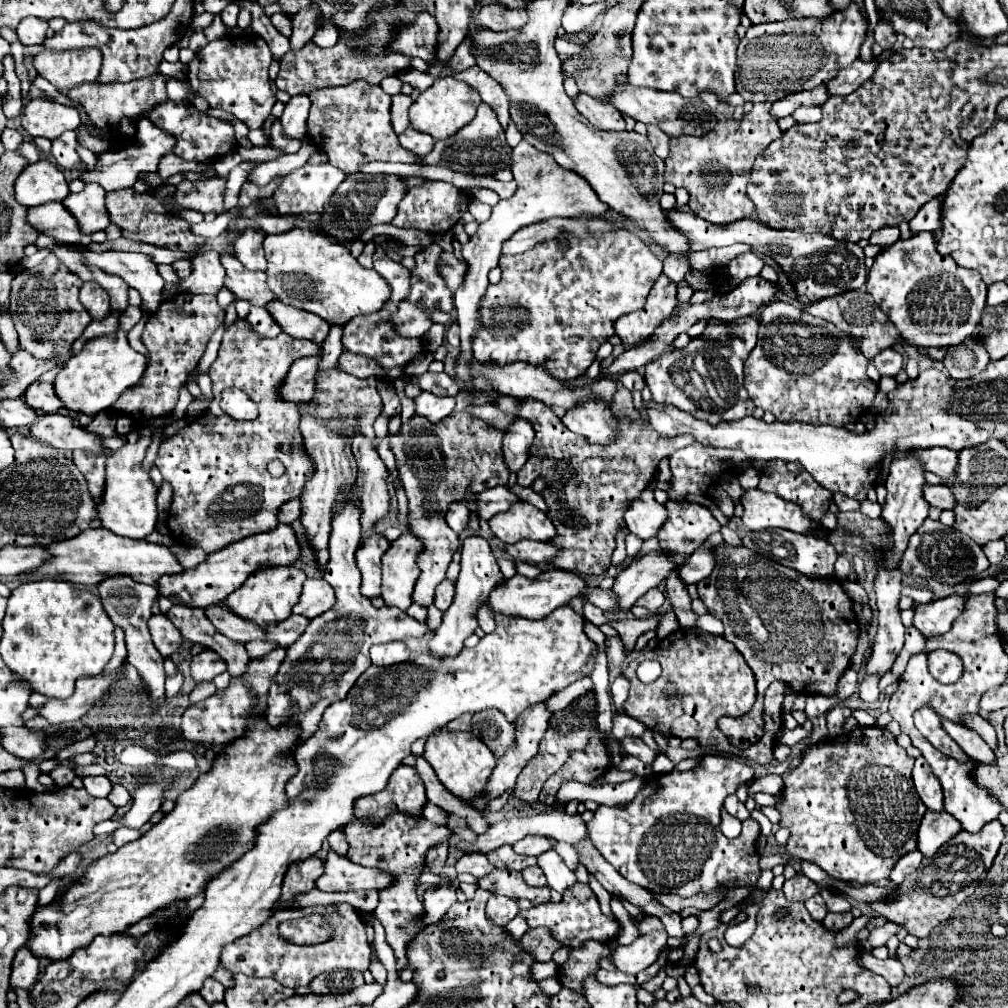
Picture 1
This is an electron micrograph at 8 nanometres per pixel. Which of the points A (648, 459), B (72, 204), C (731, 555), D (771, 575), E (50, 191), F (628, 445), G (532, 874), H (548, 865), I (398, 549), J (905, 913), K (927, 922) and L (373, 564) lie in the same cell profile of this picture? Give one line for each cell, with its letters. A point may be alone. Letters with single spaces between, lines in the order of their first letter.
A F
B
C D
E
G
H
I
J K
L

